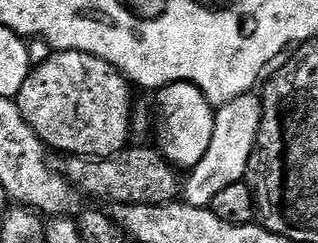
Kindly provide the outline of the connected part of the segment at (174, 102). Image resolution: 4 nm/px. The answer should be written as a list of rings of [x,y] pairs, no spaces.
[[[175,82],[164,86],[155,95],[158,122],[154,124],[157,149],[168,162],[182,170],[191,170],[201,162],[210,146],[216,123],[215,109],[201,90],[188,82]]]

